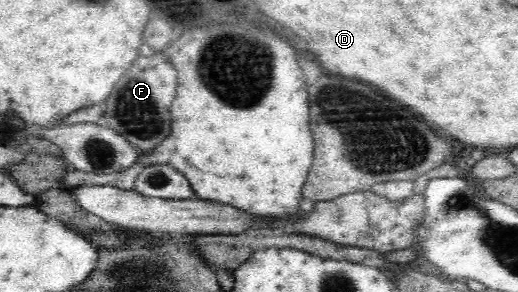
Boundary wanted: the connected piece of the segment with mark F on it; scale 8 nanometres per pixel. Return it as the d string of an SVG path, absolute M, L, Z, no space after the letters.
M154 52L150 57L139 55L127 67L126 71L119 77L119 80L111 89L110 95L103 103L103 114L97 124L108 126L126 138L141 153L151 152L170 133L170 109L171 101L175 98L178 89L178 70L174 64L162 53Z

